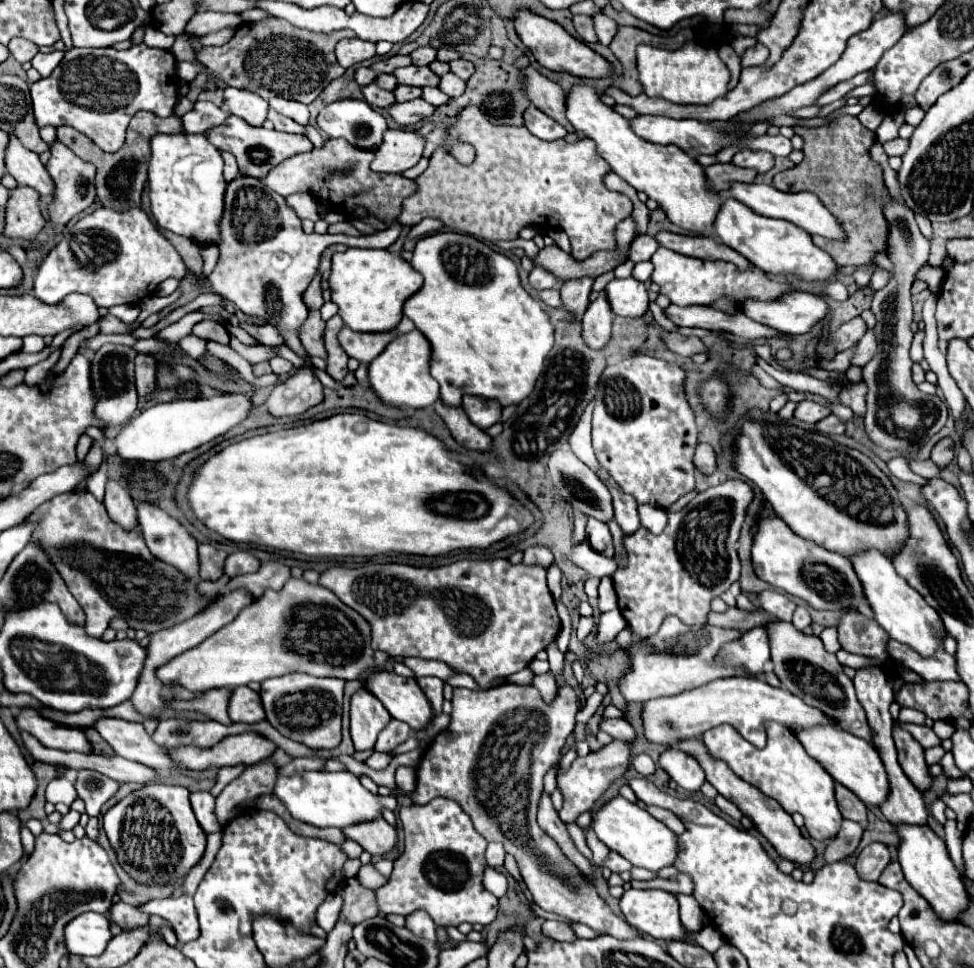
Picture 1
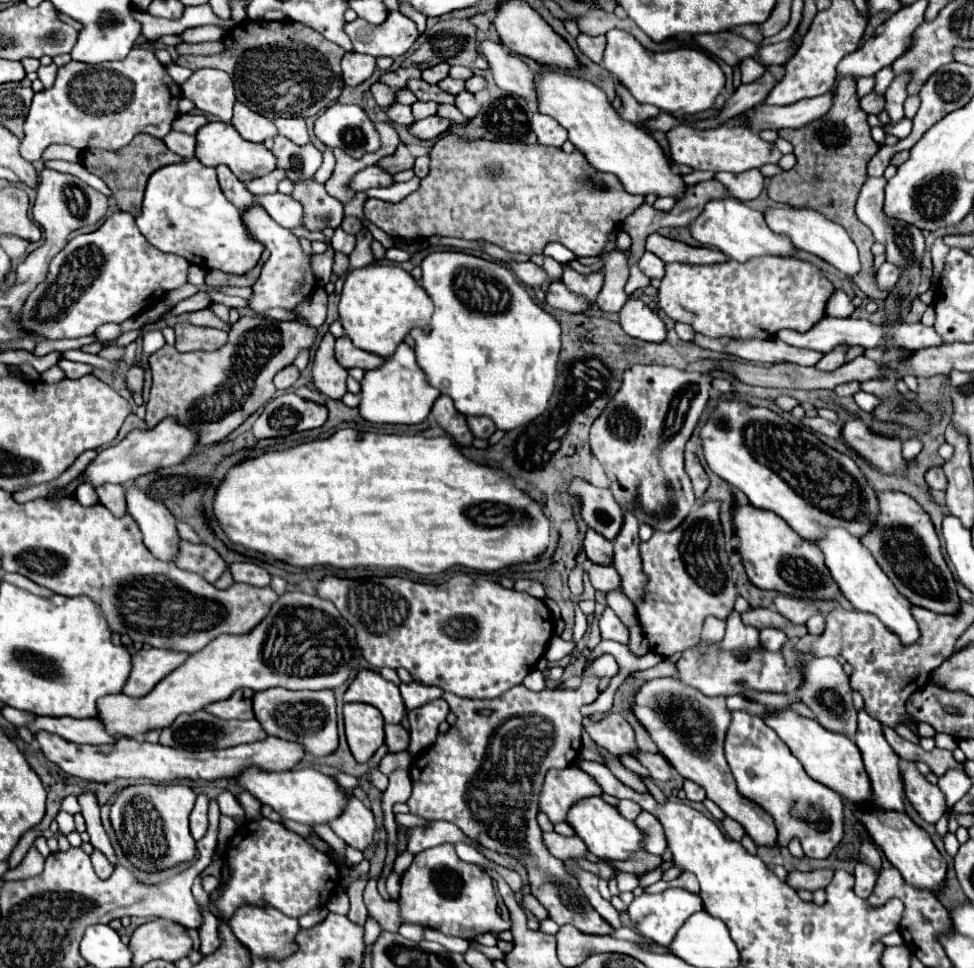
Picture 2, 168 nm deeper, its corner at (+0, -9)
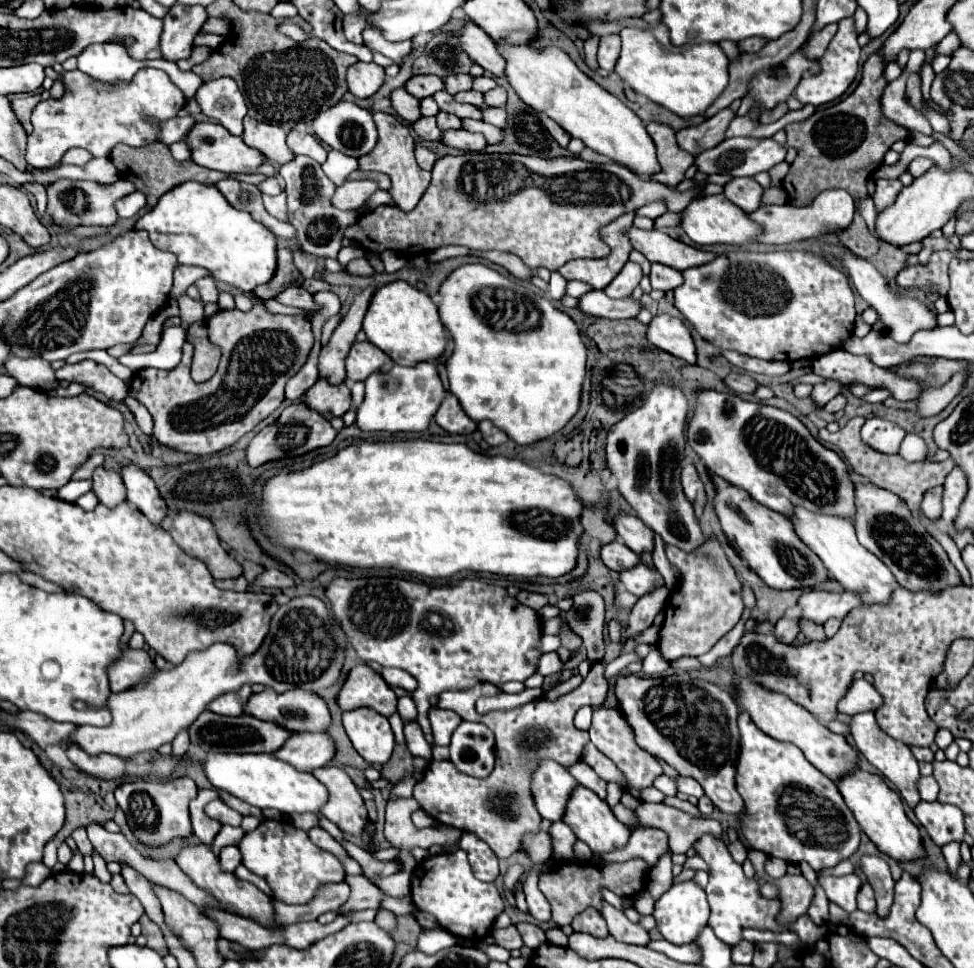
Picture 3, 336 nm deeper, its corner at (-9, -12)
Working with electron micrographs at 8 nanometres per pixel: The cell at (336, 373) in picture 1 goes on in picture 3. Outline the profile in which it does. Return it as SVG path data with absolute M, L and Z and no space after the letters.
M318 379L316 385L306 391L304 403L320 415L342 417L350 409L350 391L344 383L340 387L332 387L324 379Z

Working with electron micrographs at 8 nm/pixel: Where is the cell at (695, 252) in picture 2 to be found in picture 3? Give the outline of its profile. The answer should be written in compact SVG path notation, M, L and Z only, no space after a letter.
M632 225L626 231L626 235L628 235L632 247L636 251L640 251L650 263L668 265L668 267L678 269L678 271L686 271L690 267L704 265L716 257L716 253L688 247L682 241L668 237L666 233L662 233L658 229L644 231L644 229L638 229Z

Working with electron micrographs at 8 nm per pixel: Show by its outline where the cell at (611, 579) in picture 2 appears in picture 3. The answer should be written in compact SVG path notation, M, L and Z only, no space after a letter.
M640 561L638 567L632 567L630 571L620 573L620 583L626 591L634 593L636 597L642 597L646 593L652 593L654 589L664 585L664 577L658 573L656 567L648 567L648 563Z

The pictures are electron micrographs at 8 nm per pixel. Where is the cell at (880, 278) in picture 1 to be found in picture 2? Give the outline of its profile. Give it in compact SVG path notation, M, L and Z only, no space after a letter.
M883 264L881 268L879 268L879 272L877 272L877 286L881 288L881 290L889 290L895 282L897 282L897 278L899 278L899 270L893 266L893 264Z

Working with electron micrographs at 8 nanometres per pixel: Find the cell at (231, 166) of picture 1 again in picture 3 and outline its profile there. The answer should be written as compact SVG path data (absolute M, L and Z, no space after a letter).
M224 179L224 181L216 183L216 189L224 195L224 199L226 199L234 209L250 213L254 221L258 221L258 223L266 225L268 229L272 229L278 237L284 237L284 239L294 241L294 231L292 231L292 227L288 227L288 223L278 221L276 217L272 217L272 215L264 209L258 187L248 185L248 183L240 183L240 181L234 181L234 179Z

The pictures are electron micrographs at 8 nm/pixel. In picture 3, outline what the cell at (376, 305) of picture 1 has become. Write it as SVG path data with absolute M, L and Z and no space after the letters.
M406 281L388 283L376 291L366 311L362 329L368 335L370 343L382 349L394 363L406 367L414 367L422 361L436 361L446 349L444 325L438 317L436 305L428 293L418 291Z

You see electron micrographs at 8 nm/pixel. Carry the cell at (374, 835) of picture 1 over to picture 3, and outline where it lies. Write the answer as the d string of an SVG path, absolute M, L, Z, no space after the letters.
M322 767L310 771L328 789L328 801L322 805L322 815L336 823L342 831L360 835L368 819L364 799L360 797L356 785L340 767Z

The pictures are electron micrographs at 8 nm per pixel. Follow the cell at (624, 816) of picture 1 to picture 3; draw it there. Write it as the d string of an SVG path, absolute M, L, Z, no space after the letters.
M578 785L570 797L568 797L568 803L566 803L566 809L564 809L564 817L562 821L574 831L574 835L584 841L594 853L606 853L606 851L614 851L614 849L622 849L628 839L630 839L630 831L624 823L620 823L606 801L602 801L594 791Z

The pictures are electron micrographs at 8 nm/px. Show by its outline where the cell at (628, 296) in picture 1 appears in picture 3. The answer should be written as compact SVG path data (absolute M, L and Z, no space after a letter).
M656 315L648 325L648 341L672 353L674 357L680 357L688 363L696 363L694 339L682 319L670 315Z

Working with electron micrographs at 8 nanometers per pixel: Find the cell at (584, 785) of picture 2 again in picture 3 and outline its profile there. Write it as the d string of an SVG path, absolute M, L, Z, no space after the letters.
M542 759L534 769L530 781L530 791L542 819L562 821L568 795L576 785L576 779L572 779L572 775L568 775L568 771L560 763Z

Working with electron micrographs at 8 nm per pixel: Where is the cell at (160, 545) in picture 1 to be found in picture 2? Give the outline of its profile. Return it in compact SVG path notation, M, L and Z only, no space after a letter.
M135 486L127 488L127 512L139 524L143 532L143 542L149 552L163 560L173 562L179 554L181 536L177 532L177 520L173 514L157 500L145 496Z

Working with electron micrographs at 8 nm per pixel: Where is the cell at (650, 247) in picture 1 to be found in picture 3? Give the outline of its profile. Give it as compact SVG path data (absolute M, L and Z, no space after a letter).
M652 265L652 273L650 273L650 281L652 281L652 289L660 289L660 291L674 291L678 285L684 283L682 273L672 269L672 267L664 267L664 265Z

